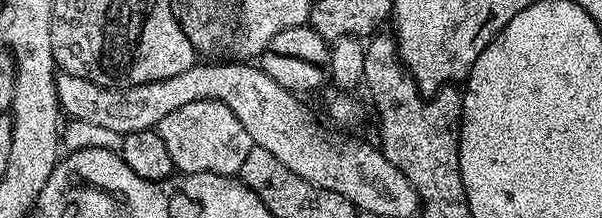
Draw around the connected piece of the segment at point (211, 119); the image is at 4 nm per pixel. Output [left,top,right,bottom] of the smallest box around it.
[155,99,254,177]

